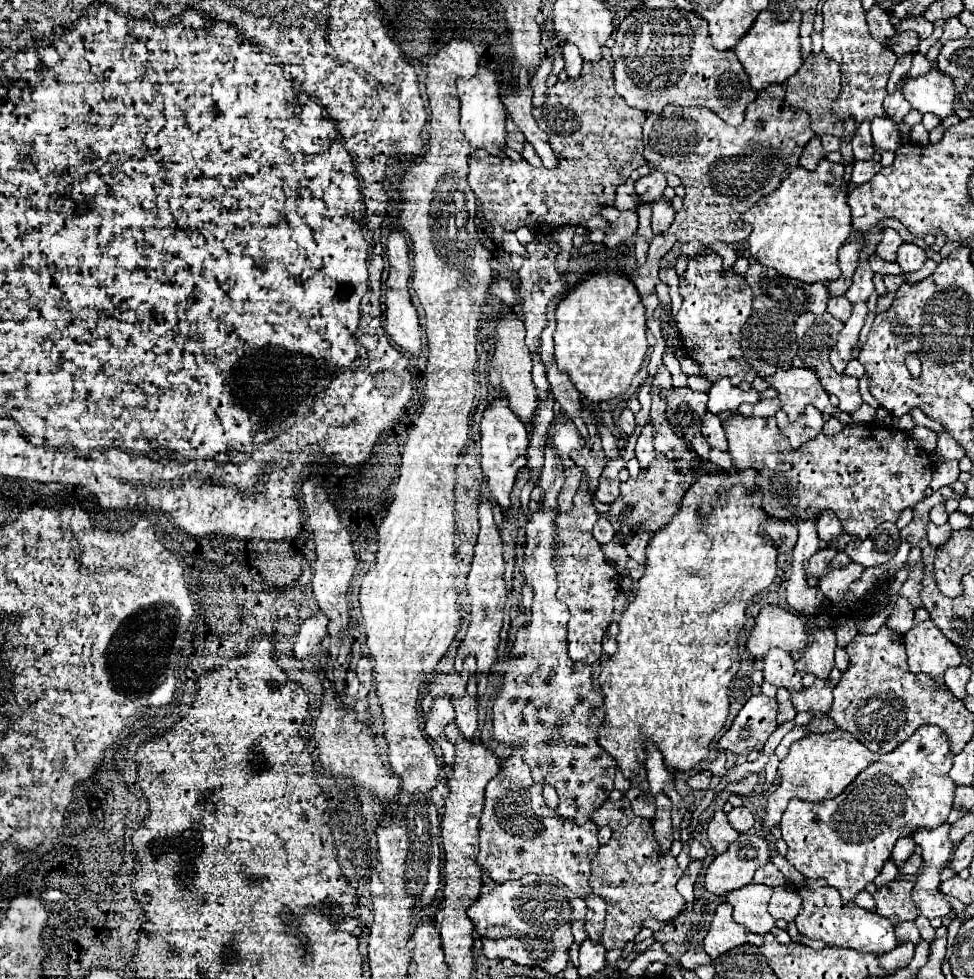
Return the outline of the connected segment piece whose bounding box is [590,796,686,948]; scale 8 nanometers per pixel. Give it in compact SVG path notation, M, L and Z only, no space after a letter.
M622 796L618 802L606 798L600 808L590 812L590 820L612 828L612 838L606 846L600 846L598 856L592 862L590 876L592 890L608 904L602 944L606 948L624 948L626 942L634 940L644 920L674 920L682 912L686 902L676 890L676 882L680 880L682 870L670 852L664 852L664 856L668 856L668 872L664 872L664 868L660 870L664 862L660 860L662 852L654 838L652 822L648 818L636 816L626 796Z

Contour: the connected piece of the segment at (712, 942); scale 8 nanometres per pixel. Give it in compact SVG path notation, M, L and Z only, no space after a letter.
M728 902L720 904L716 908L712 926L704 938L704 944L702 944L704 952L712 960L716 960L720 954L724 954L724 952L728 952L728 950L732 950L744 942L746 942L746 930L732 920L730 904Z

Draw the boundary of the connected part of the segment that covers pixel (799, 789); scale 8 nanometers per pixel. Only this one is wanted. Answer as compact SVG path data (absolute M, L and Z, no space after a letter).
M832 730L826 734L810 734L802 740L796 740L790 746L788 756L778 766L778 776L782 778L780 784L774 784L774 792L768 796L764 828L772 828L780 824L780 818L788 806L790 798L800 798L808 802L818 802L826 798L836 798L854 778L868 768L872 762L880 758L878 752L870 752L862 742L858 742L846 730Z

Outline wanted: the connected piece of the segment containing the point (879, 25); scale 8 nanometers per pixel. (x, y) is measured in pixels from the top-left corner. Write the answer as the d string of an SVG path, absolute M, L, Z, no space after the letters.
M874 4L868 12L866 12L866 20L868 20L868 28L872 38L886 42L894 36L894 26L890 22L890 16L886 12L882 12L882 8L878 4Z

